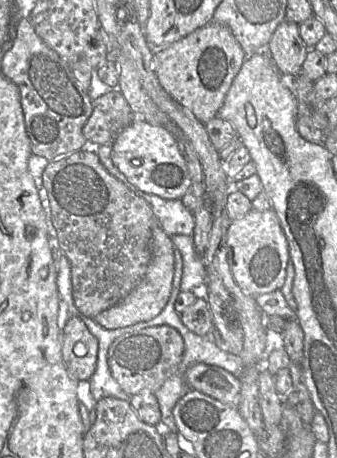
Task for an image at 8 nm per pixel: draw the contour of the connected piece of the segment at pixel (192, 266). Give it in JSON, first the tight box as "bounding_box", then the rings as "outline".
{"bounding_box":[170,235,206,292],"outline":[[[174,235],[170,238],[174,247],[180,251],[183,260],[180,290],[188,292],[206,283],[204,258],[196,253],[192,236]]]}

